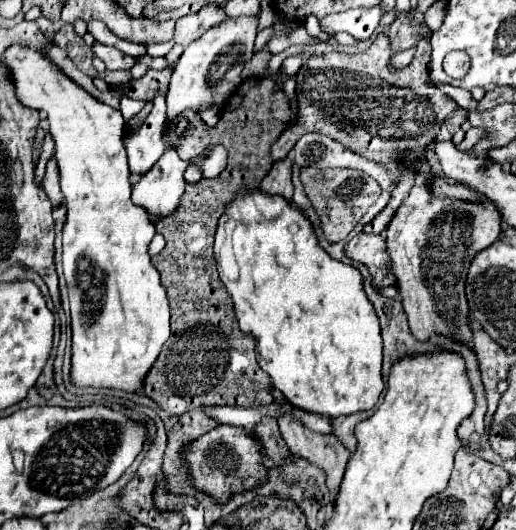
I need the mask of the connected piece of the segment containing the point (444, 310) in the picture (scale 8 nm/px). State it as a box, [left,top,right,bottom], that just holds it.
[386,185,500,351]

